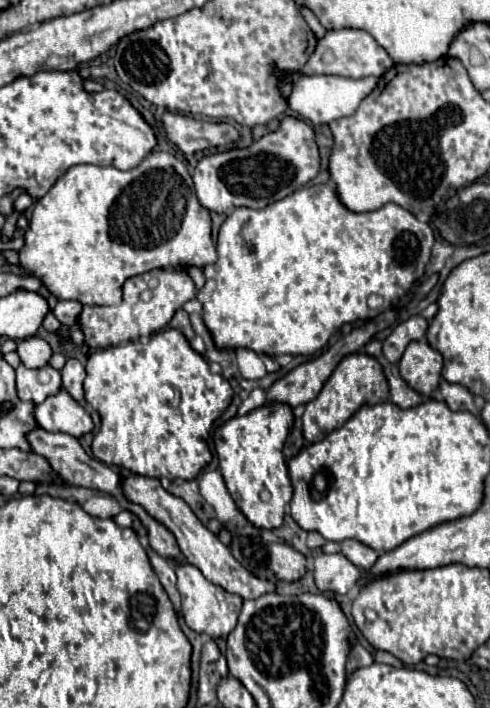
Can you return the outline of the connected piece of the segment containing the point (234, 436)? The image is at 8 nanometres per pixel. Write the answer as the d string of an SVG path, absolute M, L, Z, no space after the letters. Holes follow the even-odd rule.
M270 404L248 412L246 416L234 416L214 432L214 444L218 452L220 470L226 488L236 502L242 516L256 528L274 530L284 522L286 506L292 500L294 488L284 462L284 440L294 422L292 408L286 404ZM260 492L264 496L260 498Z

